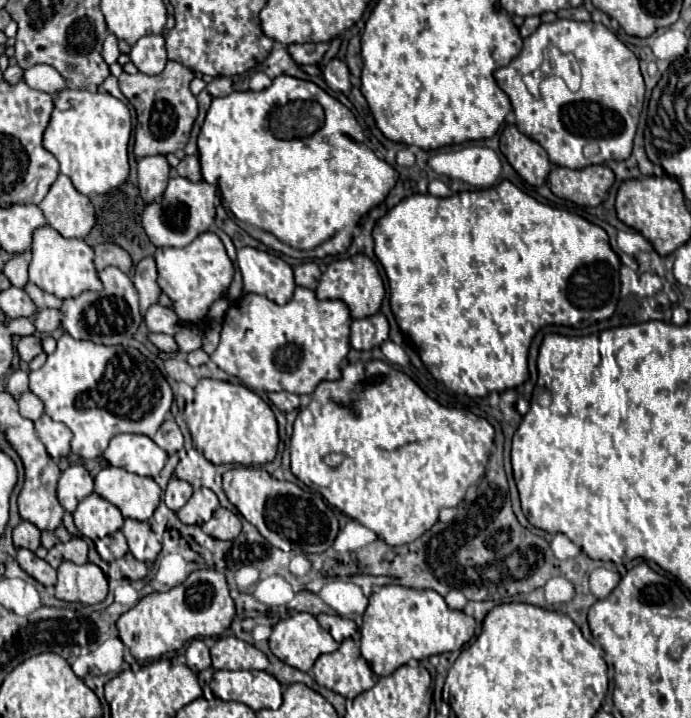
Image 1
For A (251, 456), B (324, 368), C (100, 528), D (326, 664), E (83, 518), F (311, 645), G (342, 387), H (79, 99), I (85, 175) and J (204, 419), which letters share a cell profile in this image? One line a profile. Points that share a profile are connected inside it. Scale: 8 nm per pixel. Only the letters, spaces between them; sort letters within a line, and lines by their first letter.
A J
B
C E
D
F
G
H I

